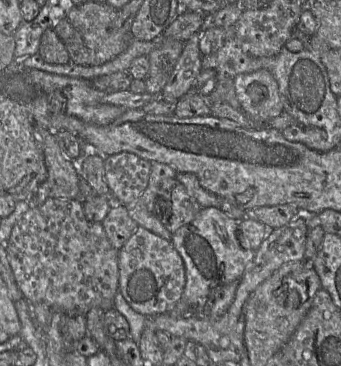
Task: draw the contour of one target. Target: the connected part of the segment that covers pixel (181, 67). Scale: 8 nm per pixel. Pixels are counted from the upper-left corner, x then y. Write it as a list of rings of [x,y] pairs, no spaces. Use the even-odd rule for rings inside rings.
[[[202,31],[184,41],[184,48],[179,56],[170,78],[160,92],[162,101],[176,103],[176,101],[190,92],[199,81],[202,73],[202,53],[199,49],[199,36]]]

